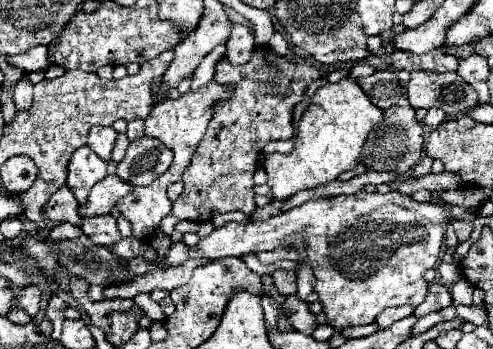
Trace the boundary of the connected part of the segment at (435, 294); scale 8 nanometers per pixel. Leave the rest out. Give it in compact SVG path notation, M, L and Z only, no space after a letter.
M432 283L428 287L426 299L414 309L414 315L416 317L424 317L424 315L434 313L434 311L440 311L440 309L444 309L448 305L452 305L452 297L450 297L448 289L444 285L440 285L440 283Z

